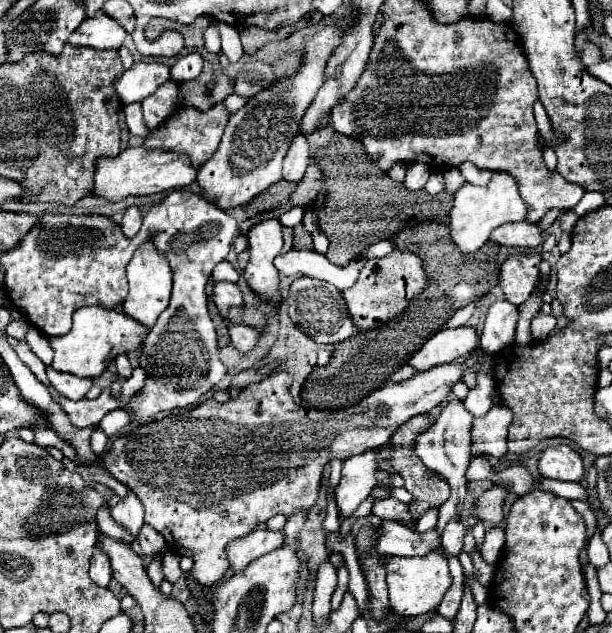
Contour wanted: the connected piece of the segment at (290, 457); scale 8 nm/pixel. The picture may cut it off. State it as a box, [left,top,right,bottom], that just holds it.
[105,351,493,587]

